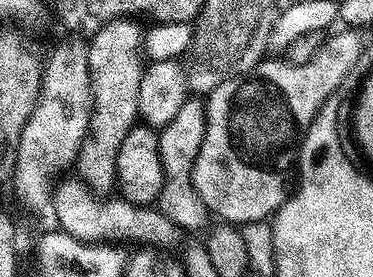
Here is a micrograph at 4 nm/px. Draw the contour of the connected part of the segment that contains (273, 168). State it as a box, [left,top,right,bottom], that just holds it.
[204,75,303,187]

